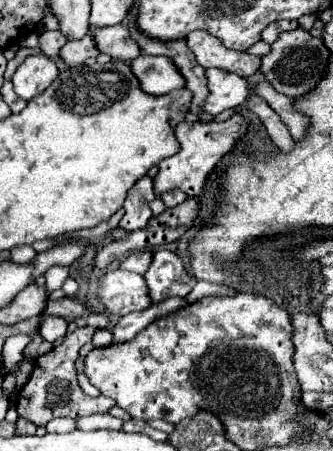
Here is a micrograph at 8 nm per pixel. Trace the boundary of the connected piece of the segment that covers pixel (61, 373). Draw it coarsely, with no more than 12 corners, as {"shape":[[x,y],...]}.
{"shape":[[76,328],[36,358],[16,398],[36,426],[56,416],[108,412],[112,398],[90,398],[76,380],[78,350],[96,328]]}

